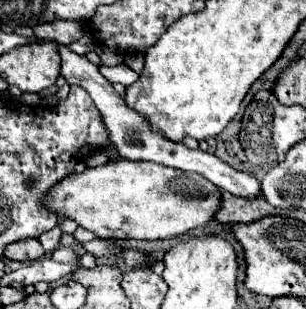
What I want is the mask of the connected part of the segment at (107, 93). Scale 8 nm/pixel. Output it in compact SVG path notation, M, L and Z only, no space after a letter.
M57 45L57 51L59 51L59 57L61 57L61 75L65 77L65 81L69 85L81 85L91 95L91 99L95 101L97 109L101 111L101 115L105 119L105 125L109 129L111 141L115 143L115 149L123 159L153 161L153 163L161 163L165 167L173 167L173 169L181 169L181 171L195 171L195 173L203 175L205 179L209 179L211 183L215 183L219 189L223 189L227 193L233 193L237 197L245 197L247 201L253 201L253 197L261 195L261 183L255 175L245 173L245 171L237 171L237 169L233 169L231 165L227 165L225 161L221 161L219 157L215 157L211 153L205 153L201 149L191 151L183 143L173 143L173 141L165 139L161 133L153 131L147 125L143 115L139 115L137 111L133 111L125 105L123 97L113 91L111 83L105 81L105 77L99 73L97 65L93 65L87 57L81 57L81 55L73 53L65 45Z

